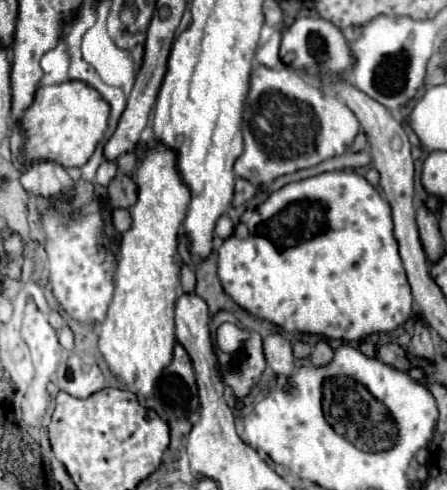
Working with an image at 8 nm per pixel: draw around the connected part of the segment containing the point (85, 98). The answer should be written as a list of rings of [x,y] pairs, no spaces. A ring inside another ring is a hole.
[[[70,80],[54,86],[40,86],[36,90],[34,102],[30,104],[30,108],[26,108],[22,116],[22,132],[26,136],[26,156],[22,156],[22,164],[30,164],[30,160],[54,160],[56,164],[62,164],[62,168],[84,166],[106,130],[108,114],[110,106],[88,84]]]

